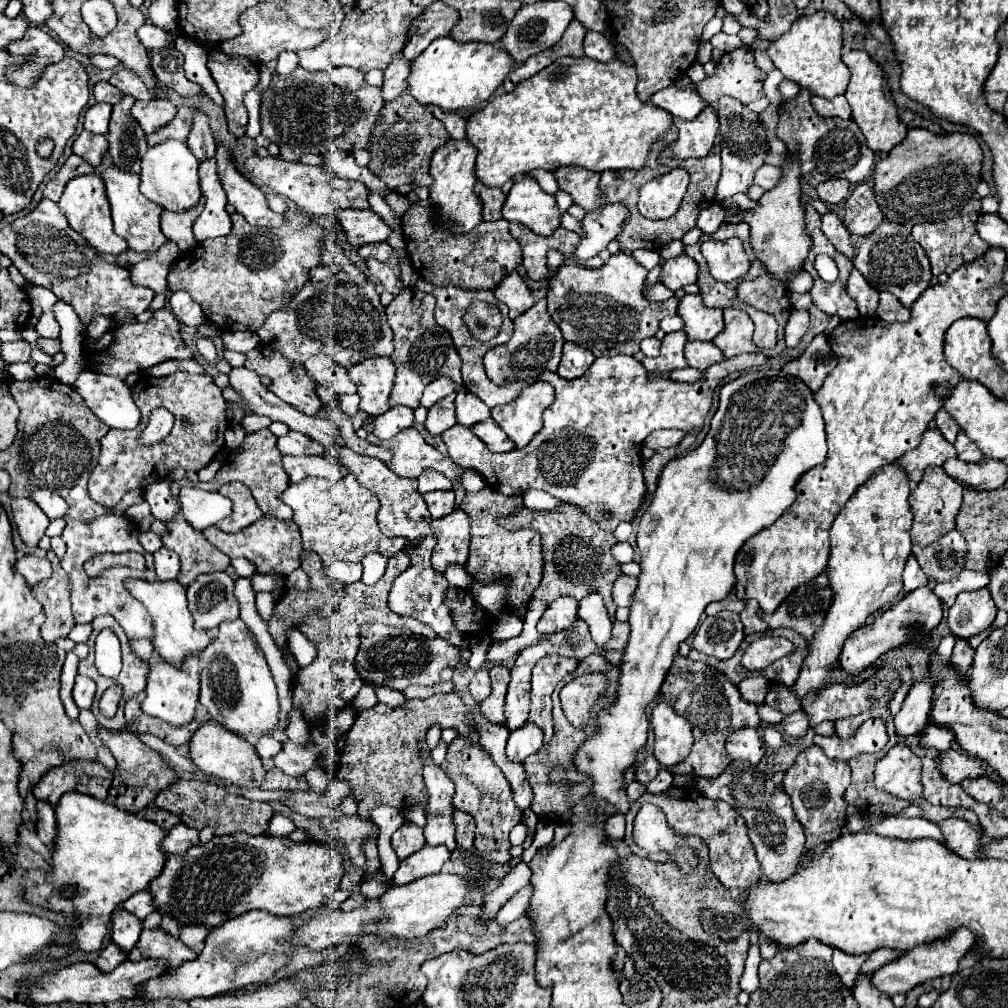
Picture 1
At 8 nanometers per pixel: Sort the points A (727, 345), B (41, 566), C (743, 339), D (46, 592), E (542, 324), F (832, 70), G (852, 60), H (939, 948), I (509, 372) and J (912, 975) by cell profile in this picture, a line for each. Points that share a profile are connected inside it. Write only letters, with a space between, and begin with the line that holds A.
A C
B
D
E I
F
G
H J

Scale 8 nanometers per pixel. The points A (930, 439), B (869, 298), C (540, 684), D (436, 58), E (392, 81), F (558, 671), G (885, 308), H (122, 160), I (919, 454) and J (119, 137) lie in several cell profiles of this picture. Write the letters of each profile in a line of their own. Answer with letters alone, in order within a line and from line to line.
A I
B
C F
D
E
G
H J

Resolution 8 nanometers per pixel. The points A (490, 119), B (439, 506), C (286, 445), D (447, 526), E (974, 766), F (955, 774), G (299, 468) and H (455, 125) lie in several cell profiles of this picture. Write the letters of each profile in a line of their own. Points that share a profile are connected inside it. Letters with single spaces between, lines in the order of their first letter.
A
B
C
D
E F
G
H

